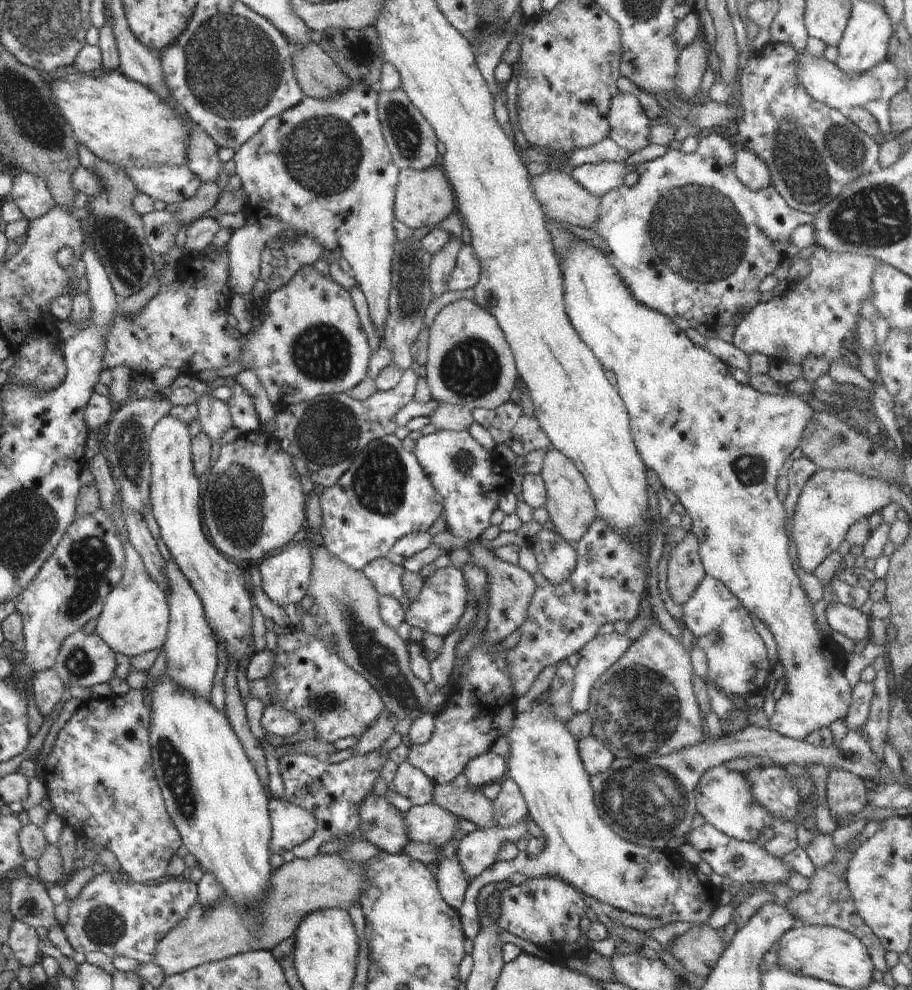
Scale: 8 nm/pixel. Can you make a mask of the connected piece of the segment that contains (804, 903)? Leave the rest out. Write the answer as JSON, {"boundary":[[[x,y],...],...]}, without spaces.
{"boundary":[[[851,839],[845,844],[844,849],[835,854],[834,860],[825,867],[816,869],[816,874],[810,878],[811,886],[806,892],[798,893],[798,895],[790,902],[781,902],[789,911],[797,914],[796,926],[802,925],[830,925],[855,936],[864,944],[873,965],[876,970],[880,970],[882,974],[887,970],[888,964],[886,963],[885,948],[880,944],[877,936],[873,930],[861,919],[857,914],[855,904],[850,892],[847,880],[845,879],[848,862],[850,856],[847,854],[847,845],[852,841]]]}

